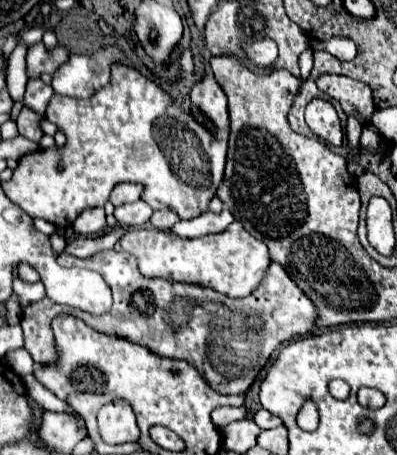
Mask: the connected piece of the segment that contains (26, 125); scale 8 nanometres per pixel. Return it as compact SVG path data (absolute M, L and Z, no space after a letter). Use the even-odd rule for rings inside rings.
M24 106L22 112L20 112L20 116L16 118L18 132L20 132L22 136L26 136L28 140L32 140L32 142L40 142L40 138L44 136L44 132L42 132L42 128L40 128L40 122L42 122L42 120L44 120L42 114L36 114L32 108Z

